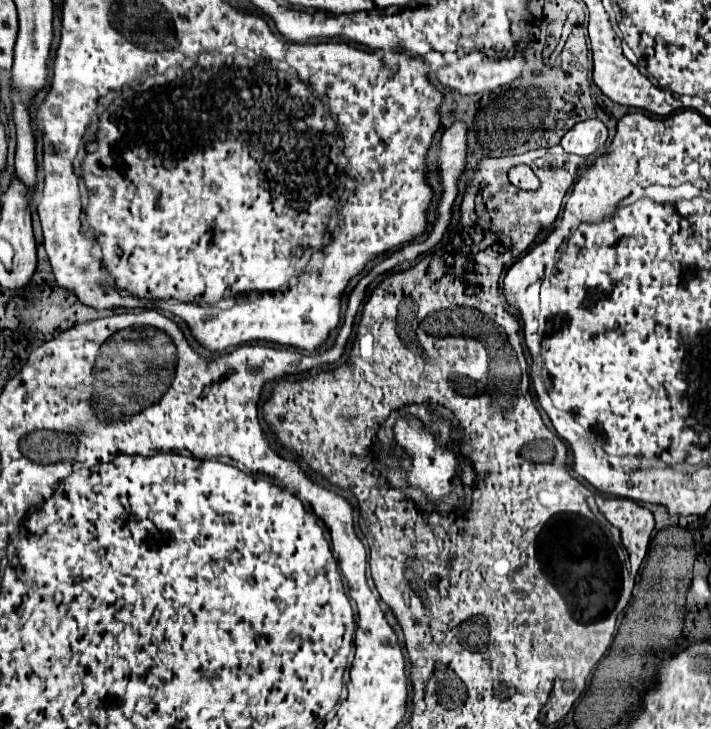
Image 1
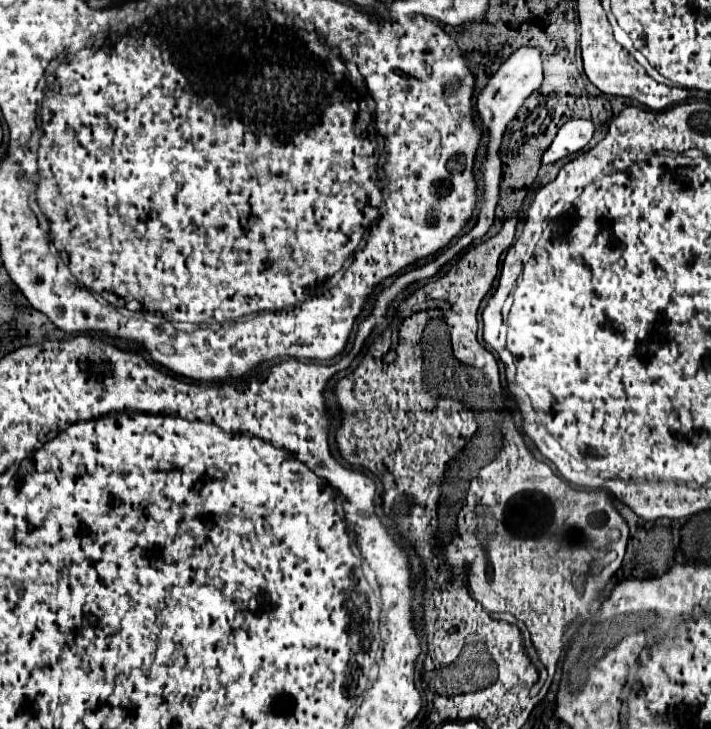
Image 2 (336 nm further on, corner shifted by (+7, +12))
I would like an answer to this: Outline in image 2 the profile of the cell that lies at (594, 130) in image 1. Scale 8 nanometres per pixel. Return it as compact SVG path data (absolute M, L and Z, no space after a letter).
M569 120L569 122L565 122L559 128L553 144L545 150L541 164L553 164L553 162L557 162L569 154L583 150L589 144L593 132L595 132L595 128L593 128L591 120Z

